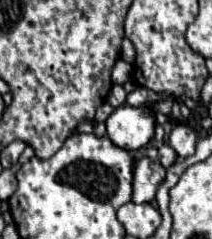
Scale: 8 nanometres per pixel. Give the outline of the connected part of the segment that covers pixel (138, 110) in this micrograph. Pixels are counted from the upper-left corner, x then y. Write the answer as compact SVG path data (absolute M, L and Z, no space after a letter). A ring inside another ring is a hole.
M122 105L106 119L106 133L114 145L136 151L154 137L154 123L156 119L148 107Z

